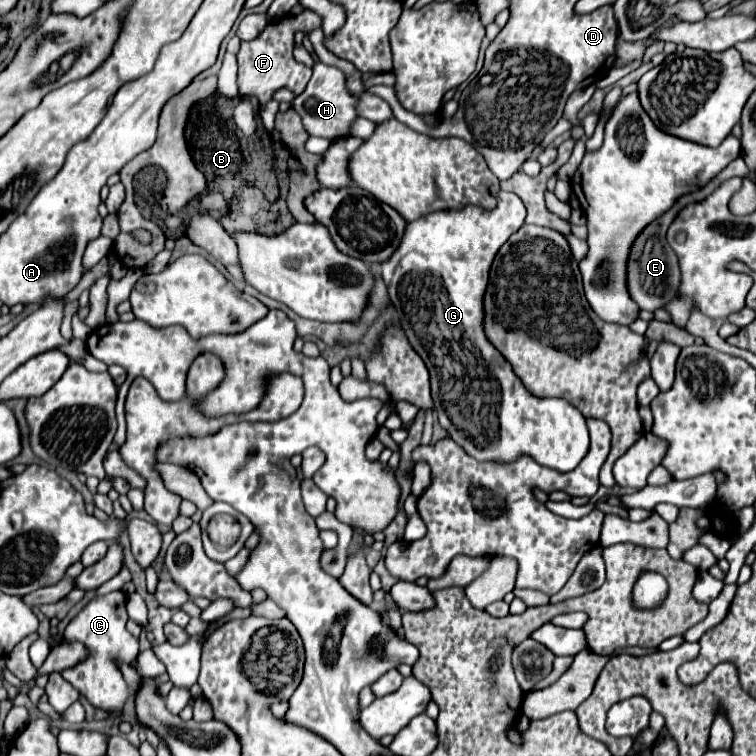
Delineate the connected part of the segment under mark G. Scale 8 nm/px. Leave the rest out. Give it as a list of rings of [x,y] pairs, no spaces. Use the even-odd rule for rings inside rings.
[[[498,192],[498,204],[490,212],[470,204],[462,210],[426,214],[406,224],[400,246],[382,262],[382,278],[412,348],[430,370],[434,410],[446,434],[478,462],[510,464],[520,456],[530,456],[540,466],[572,472],[588,454],[590,436],[586,418],[562,398],[534,398],[514,376],[506,358],[484,338],[482,330],[482,294],[488,284],[490,264],[498,248],[524,224],[524,218],[526,208],[522,200],[510,192]]]

